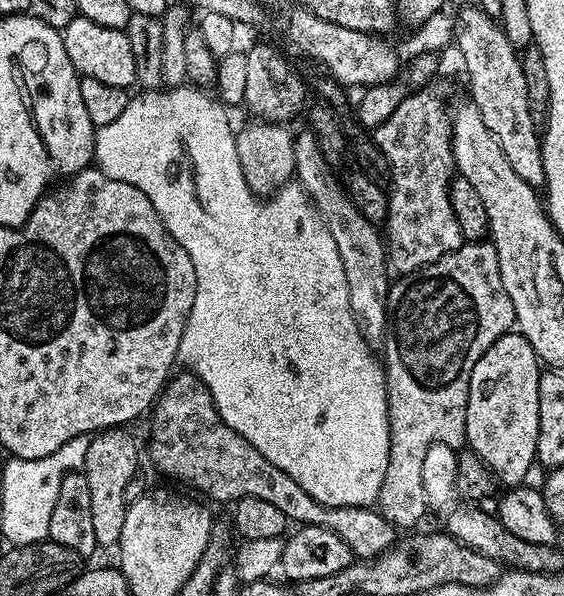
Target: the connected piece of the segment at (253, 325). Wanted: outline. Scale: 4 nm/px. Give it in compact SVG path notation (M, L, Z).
M194 83L167 87L162 91L136 92L118 119L96 128L94 164L105 175L109 175L109 179L117 179L140 189L149 203L153 203L157 215L161 215L169 235L173 235L173 239L181 243L189 259L193 259L193 271L197 271L197 295L185 323L177 361L180 366L183 365L184 370L194 373L205 383L224 423L253 447L257 447L257 451L261 451L261 455L265 455L269 463L293 475L293 479L297 479L297 483L301 483L301 487L305 487L305 491L309 491L309 495L313 495L317 503L325 503L329 507L374 506L379 500L391 450L391 428L387 418L387 375L380 358L378 361L371 354L374 353L372 346L367 344L355 321L349 303L349 283L345 279L345 267L341 267L337 243L333 243L333 235L329 235L327 224L323 222L311 196L302 185L288 183L266 199L260 199L251 190L241 171L241 159L237 159L236 130L231 129L231 121L227 118L228 110L212 94L211 98L207 93L210 92Z

